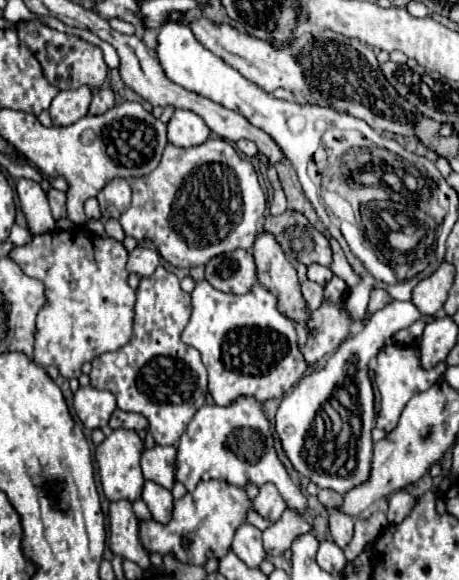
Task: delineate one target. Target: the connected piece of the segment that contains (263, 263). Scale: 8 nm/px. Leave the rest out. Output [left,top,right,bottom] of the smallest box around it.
[252,232,312,334]

